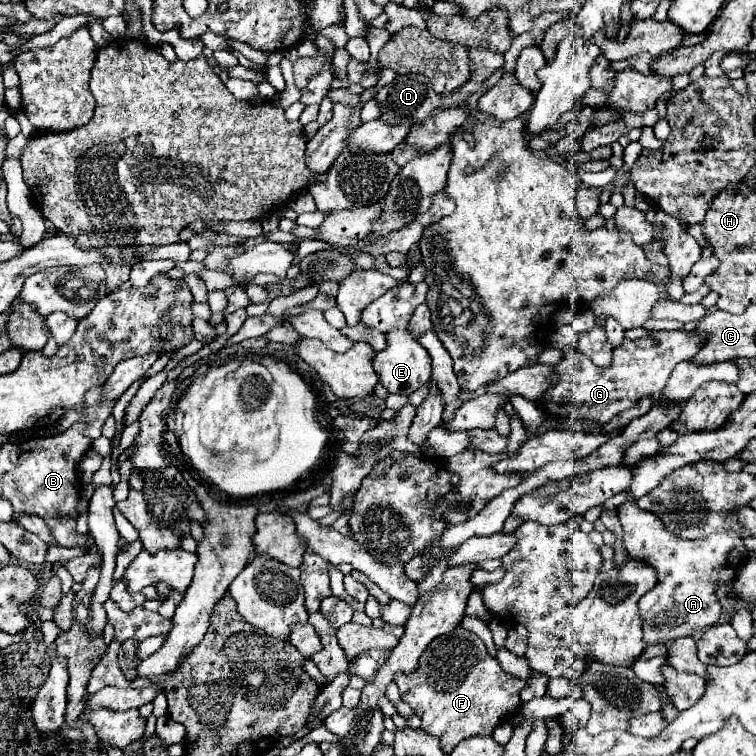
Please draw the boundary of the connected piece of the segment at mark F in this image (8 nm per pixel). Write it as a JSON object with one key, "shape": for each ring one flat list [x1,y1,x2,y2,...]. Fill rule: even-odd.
{"shape":[[456,627,452,633,434,639,430,647,426,647,426,651,422,653,418,671,414,671,414,675,398,675,396,685,400,689,402,701,408,703,422,719,422,729,442,739,442,751,450,755,460,741,476,735,488,737,492,735,496,725,512,721,522,705,518,693,526,687,526,681,502,671,498,661,488,655,480,637,476,637,472,631,466,631,464,627]]}

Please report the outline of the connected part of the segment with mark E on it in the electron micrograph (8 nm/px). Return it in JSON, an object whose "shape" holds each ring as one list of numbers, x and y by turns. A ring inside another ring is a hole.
{"shape":[[396,329,388,331,386,333,386,349,374,355,372,365,380,377,380,383,390,393,410,395,418,387,422,387,424,383,430,381,430,355,408,331,396,331]]}

